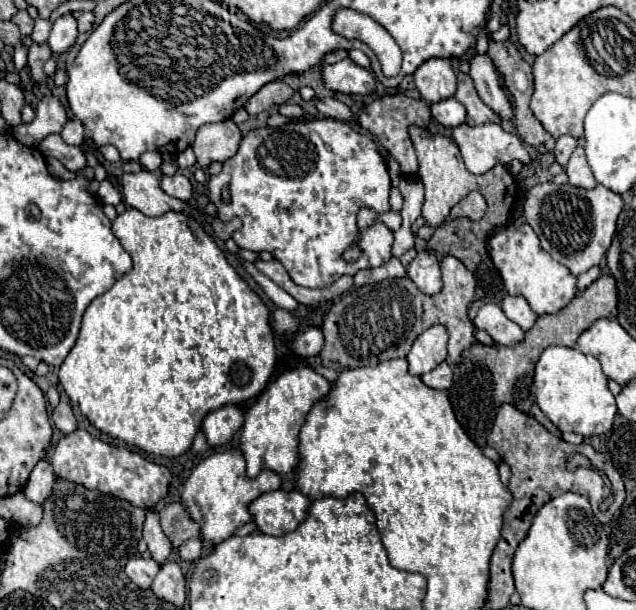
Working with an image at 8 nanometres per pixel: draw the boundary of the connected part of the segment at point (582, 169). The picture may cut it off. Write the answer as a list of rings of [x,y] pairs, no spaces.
[[[580,145],[576,147],[576,151],[570,157],[566,173],[570,177],[570,185],[574,185],[574,187],[582,187],[582,189],[596,187],[596,179],[586,163],[586,157],[584,157],[584,147],[580,147]]]

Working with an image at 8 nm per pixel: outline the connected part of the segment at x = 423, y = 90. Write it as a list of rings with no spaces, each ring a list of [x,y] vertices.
[[[428,59],[414,71],[416,89],[420,95],[434,103],[448,99],[456,93],[456,73],[450,59]]]

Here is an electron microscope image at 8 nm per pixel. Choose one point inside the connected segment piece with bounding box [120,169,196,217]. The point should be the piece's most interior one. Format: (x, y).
(141, 190)

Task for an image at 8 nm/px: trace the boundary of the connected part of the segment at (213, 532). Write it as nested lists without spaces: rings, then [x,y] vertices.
[[[230,449],[224,453],[214,453],[206,459],[202,459],[194,469],[192,475],[188,477],[184,491],[182,491],[182,501],[186,503],[186,507],[190,509],[192,517],[196,519],[196,503],[200,507],[202,513],[202,537],[210,543],[220,543],[228,537],[234,535],[234,531],[252,521],[252,515],[248,513],[248,505],[268,493],[268,491],[276,491],[280,489],[280,477],[274,471],[262,469],[254,479],[246,477],[246,461],[240,449]]]

